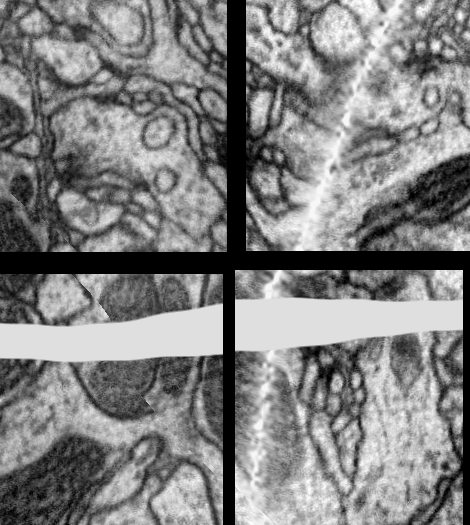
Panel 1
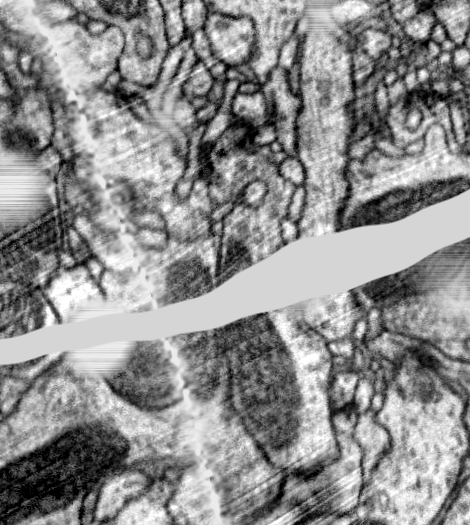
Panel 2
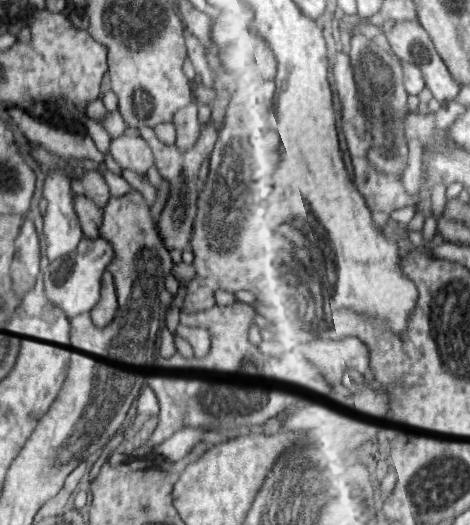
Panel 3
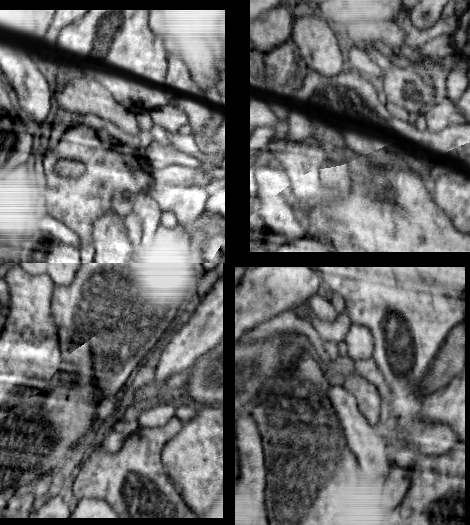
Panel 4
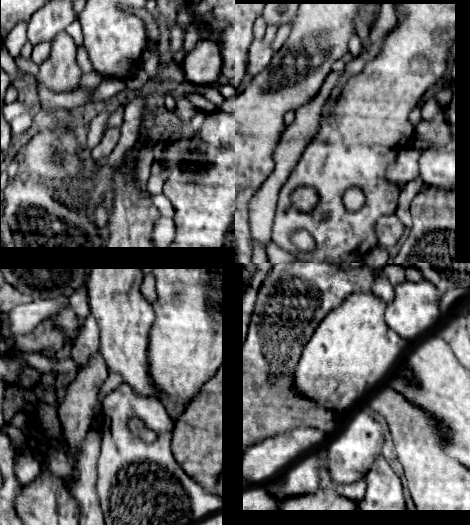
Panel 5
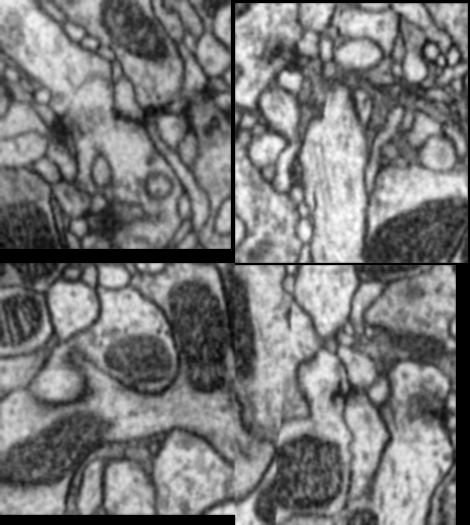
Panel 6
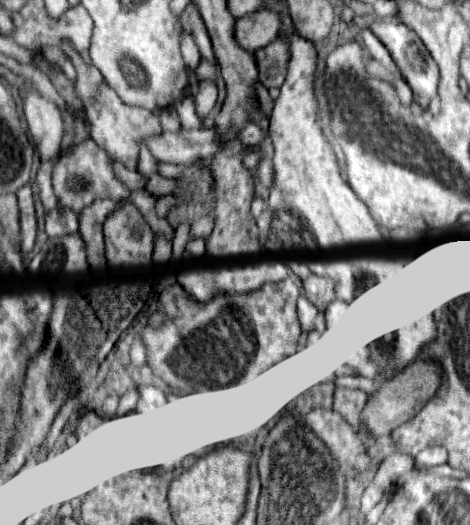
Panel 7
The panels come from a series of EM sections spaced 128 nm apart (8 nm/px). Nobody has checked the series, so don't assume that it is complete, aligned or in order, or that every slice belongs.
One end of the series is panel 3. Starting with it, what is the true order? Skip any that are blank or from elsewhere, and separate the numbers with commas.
3, 7, 4, 1, 2, 6, 5

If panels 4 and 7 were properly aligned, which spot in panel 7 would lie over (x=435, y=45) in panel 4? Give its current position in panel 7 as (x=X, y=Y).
(x=430, y=8)

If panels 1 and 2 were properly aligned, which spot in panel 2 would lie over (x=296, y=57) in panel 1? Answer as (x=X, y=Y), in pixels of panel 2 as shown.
(x=288, y=59)

